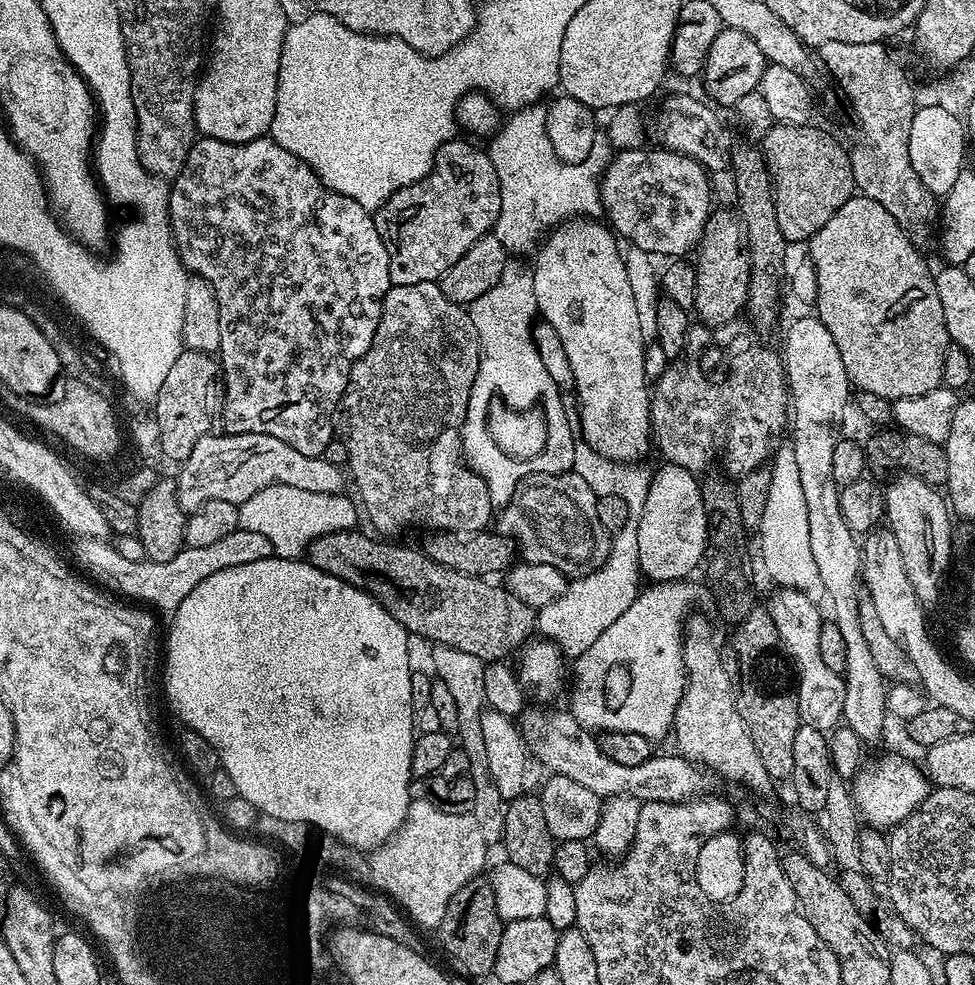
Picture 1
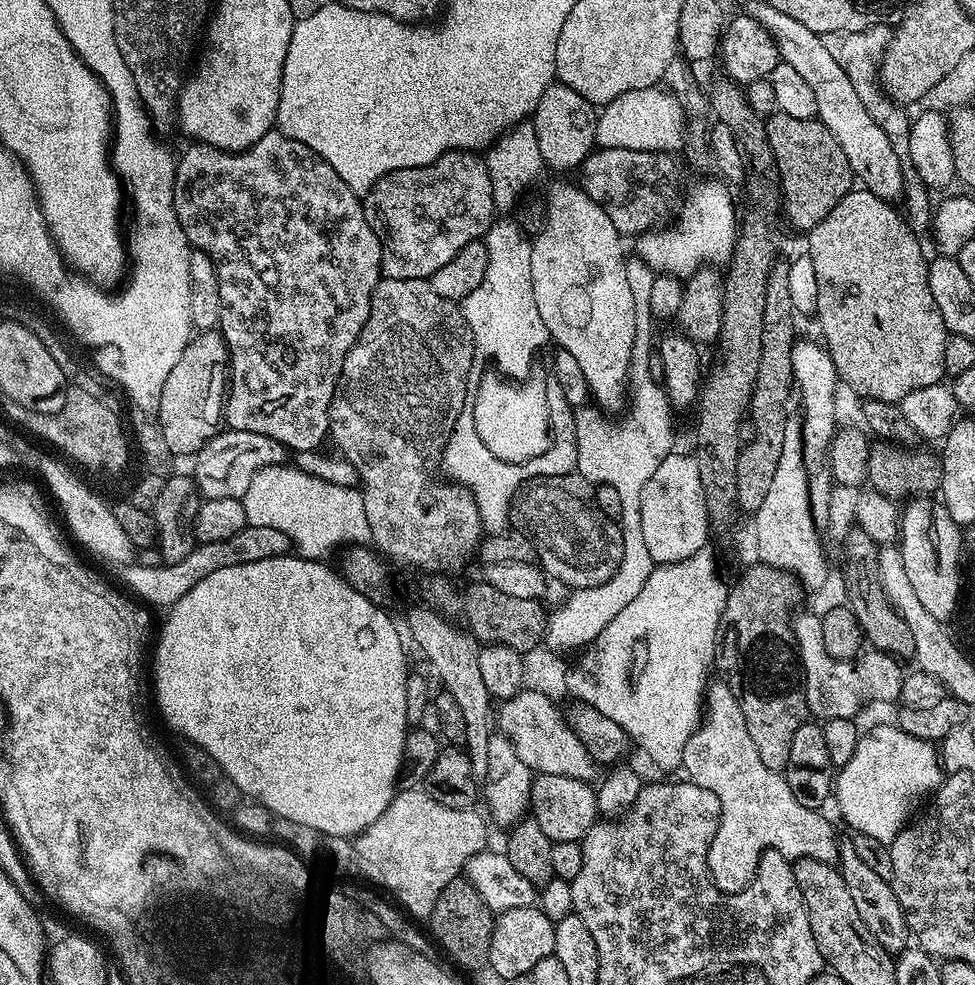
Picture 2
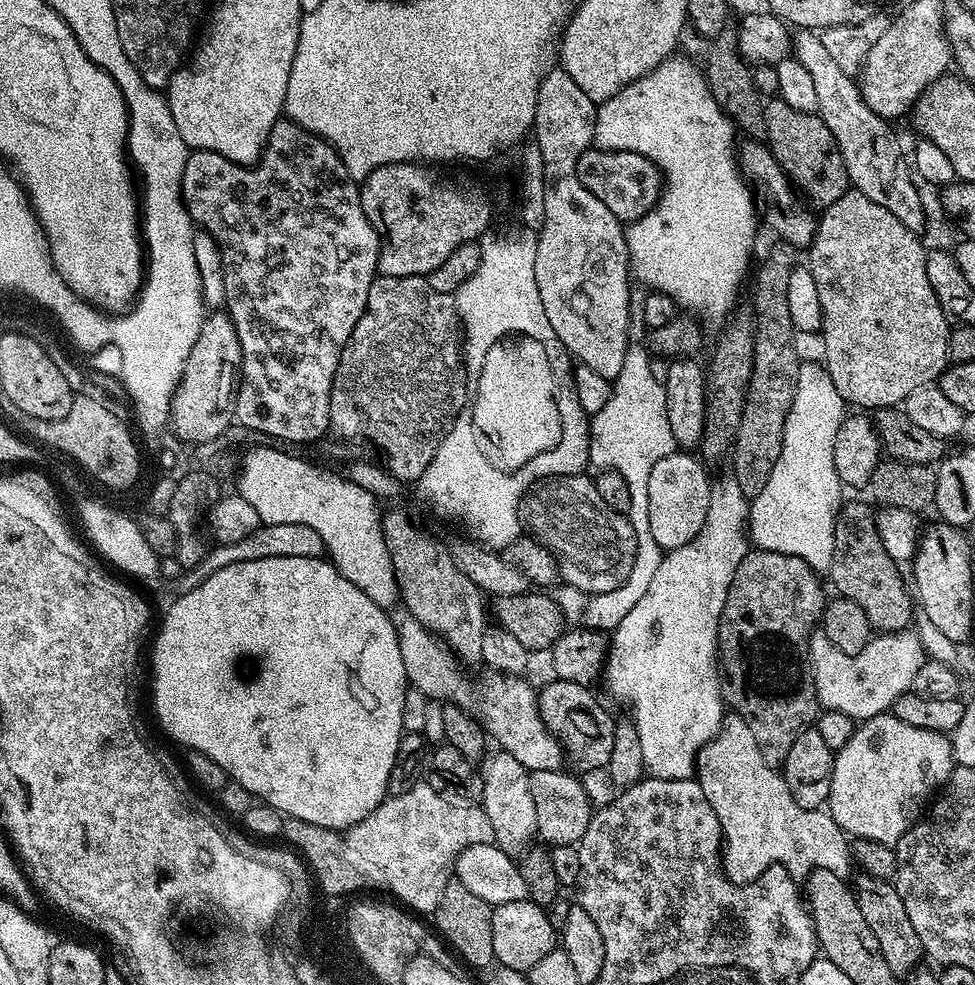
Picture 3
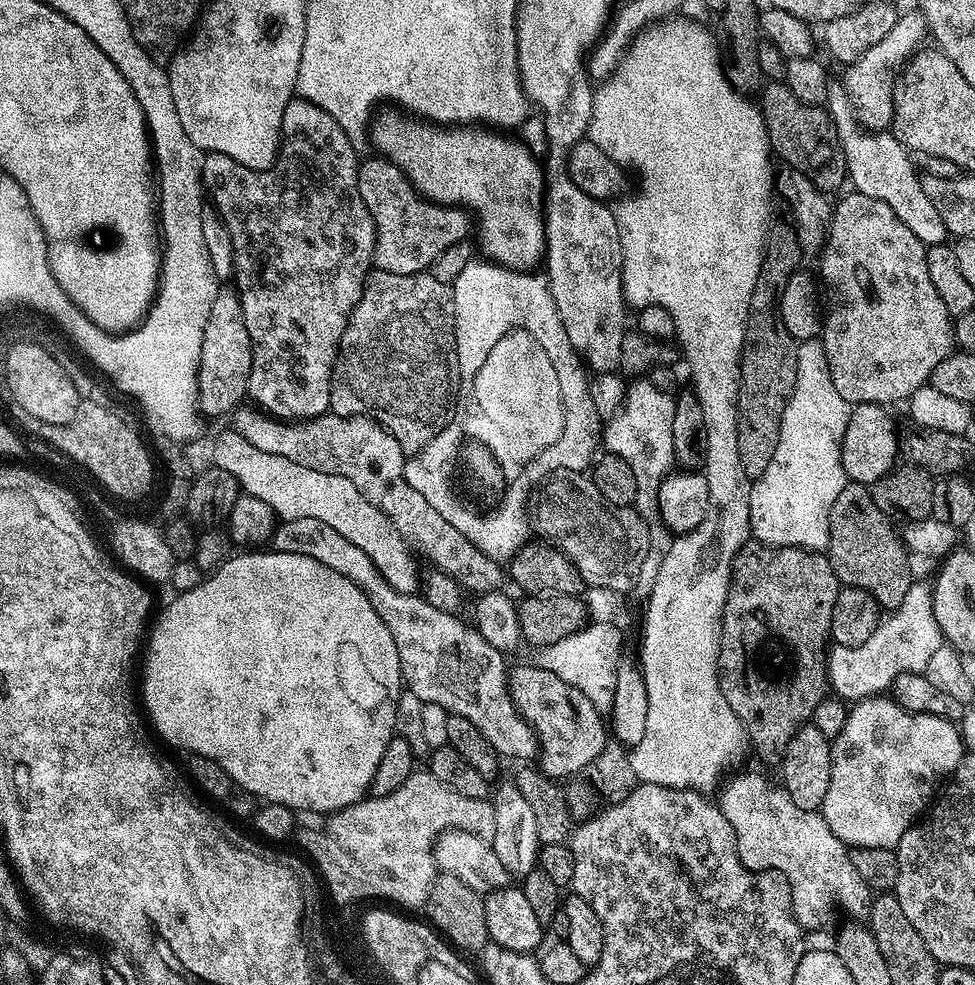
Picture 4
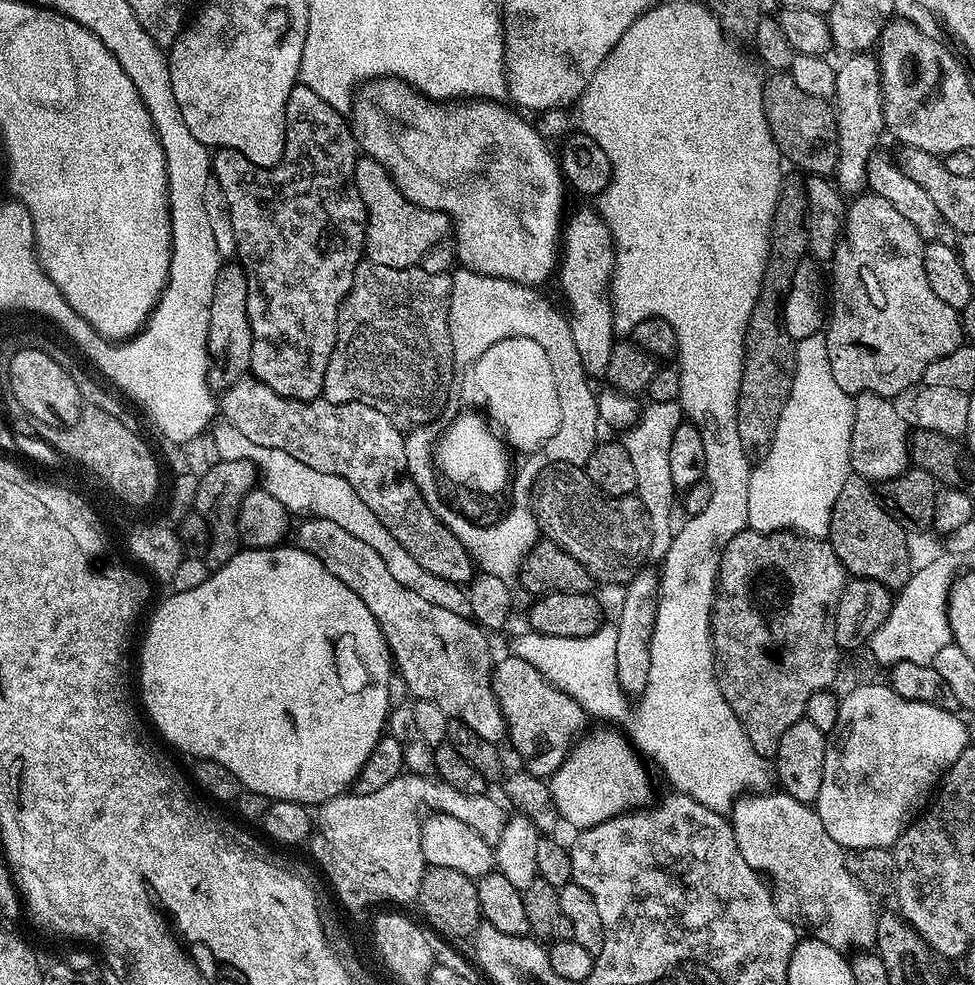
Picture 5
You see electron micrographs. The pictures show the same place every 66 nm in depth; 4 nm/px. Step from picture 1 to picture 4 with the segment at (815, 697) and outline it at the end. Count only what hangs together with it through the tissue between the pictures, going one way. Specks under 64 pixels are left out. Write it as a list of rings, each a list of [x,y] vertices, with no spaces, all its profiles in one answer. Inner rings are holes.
[[[913,582],[906,590],[906,598],[898,607],[881,619],[879,626],[866,638],[862,648],[832,646],[826,652],[826,680],[837,697],[845,702],[867,700],[869,696],[884,694],[893,682],[906,672],[924,672],[934,650],[945,643],[944,633],[932,609],[934,592],[920,582]]]

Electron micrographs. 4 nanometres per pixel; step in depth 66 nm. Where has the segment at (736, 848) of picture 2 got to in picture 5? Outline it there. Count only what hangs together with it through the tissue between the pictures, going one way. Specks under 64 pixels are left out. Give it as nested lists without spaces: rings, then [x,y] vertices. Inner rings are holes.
[[[782,790],[775,791],[776,792],[770,793],[769,796],[760,796],[764,794],[749,795],[748,797],[738,800],[736,804],[733,805],[730,823],[734,830],[734,834],[736,835],[738,850],[742,850],[742,858],[746,858],[746,862],[754,871],[767,877],[771,887],[774,889],[775,899],[782,905],[785,913],[793,914],[792,912],[797,912],[798,915],[804,916],[805,922],[812,927],[811,935],[815,937],[815,939],[837,946],[845,946],[844,944],[849,944],[850,947],[856,948],[852,950],[871,949],[876,943],[876,925],[878,923],[878,913],[876,914],[875,910],[872,909],[872,903],[874,903],[873,895],[864,889],[862,885],[853,878],[850,870],[847,869],[845,849],[841,848],[838,842],[834,842],[834,838],[830,838],[830,834],[826,834],[826,826],[822,826],[822,818],[818,818],[815,807],[798,802],[794,798],[790,798]]]

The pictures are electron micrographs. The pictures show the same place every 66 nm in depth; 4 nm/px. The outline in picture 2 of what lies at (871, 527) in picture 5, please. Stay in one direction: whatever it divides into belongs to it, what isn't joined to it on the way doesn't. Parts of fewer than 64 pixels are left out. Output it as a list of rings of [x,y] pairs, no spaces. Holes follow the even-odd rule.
[[[853,530],[844,540],[844,584],[848,587],[848,600],[852,613],[858,618],[865,641],[875,651],[886,652],[897,658],[914,657],[914,638],[906,622],[889,604],[878,578],[876,554],[878,545],[869,534]]]

